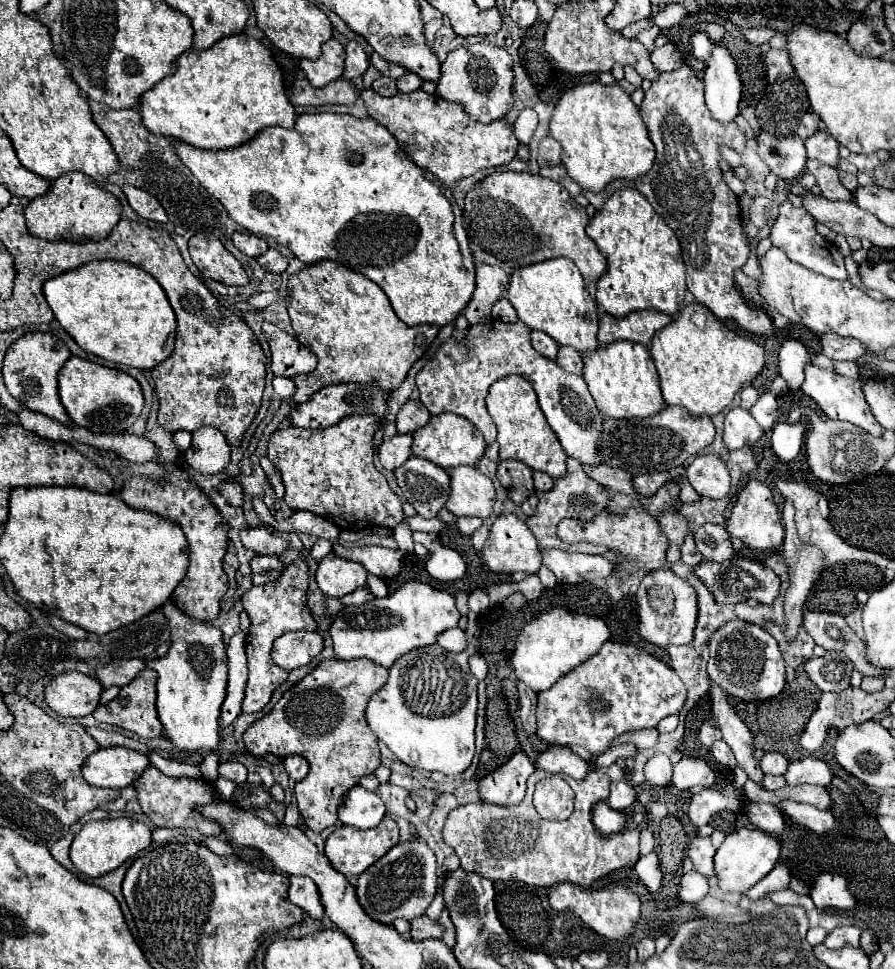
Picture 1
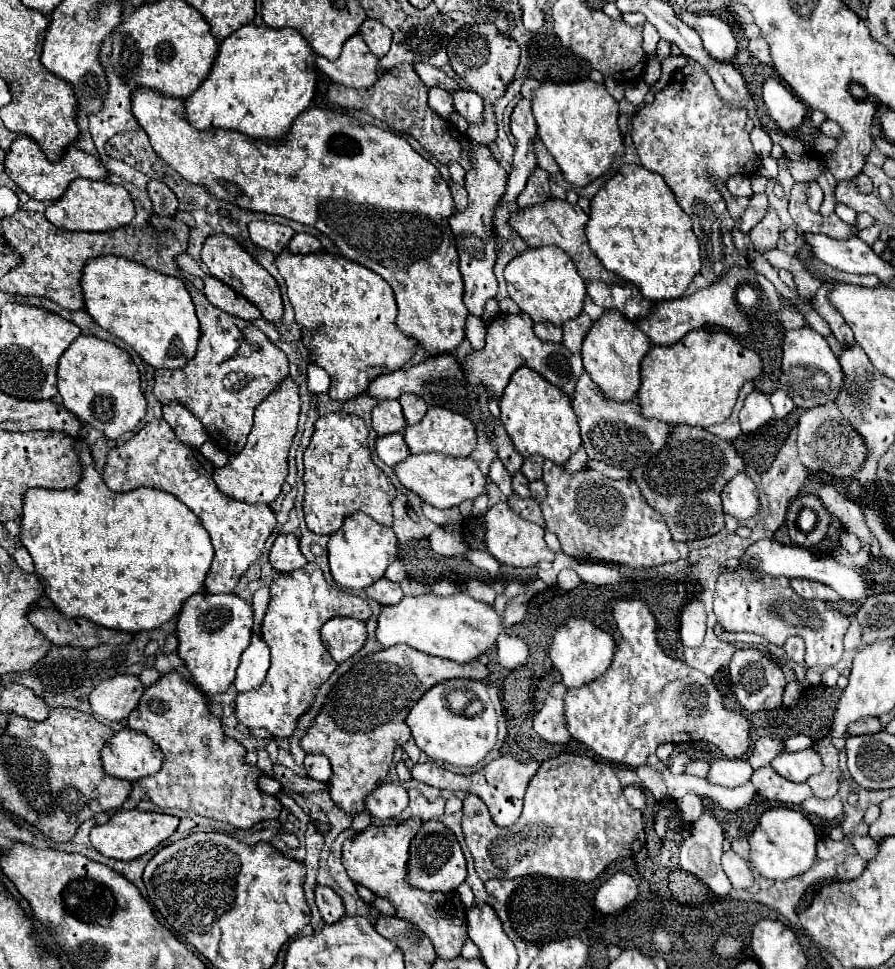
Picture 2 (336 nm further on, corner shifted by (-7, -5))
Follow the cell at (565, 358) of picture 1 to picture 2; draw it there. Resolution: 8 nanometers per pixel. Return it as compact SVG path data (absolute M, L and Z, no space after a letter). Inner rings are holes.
M581 313L577 319L571 319L563 327L563 345L571 353L579 353L581 351L581 343L583 343L583 339L585 339L589 329L591 329L591 319L589 319L587 313Z

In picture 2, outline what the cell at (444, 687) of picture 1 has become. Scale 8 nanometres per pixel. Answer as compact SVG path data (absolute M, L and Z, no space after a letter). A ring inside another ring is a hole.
M449 679L431 687L407 717L411 737L417 747L435 761L455 767L473 767L485 759L497 741L497 715L487 695L487 687L473 679ZM475 699L475 711L465 711Z

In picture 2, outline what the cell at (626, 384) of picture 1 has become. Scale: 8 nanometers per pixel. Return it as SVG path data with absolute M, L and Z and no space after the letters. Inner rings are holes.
M613 309L605 311L603 317L593 323L589 335L583 341L581 357L585 371L591 375L593 383L601 387L601 391L619 403L627 403L637 395L641 387L641 359L649 349L649 337L641 333L641 329L637 329L637 325L633 325L625 315Z

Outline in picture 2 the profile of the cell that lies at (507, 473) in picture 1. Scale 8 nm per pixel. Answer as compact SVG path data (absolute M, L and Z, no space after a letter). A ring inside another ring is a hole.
M531 455L531 457L525 459L525 463L523 463L523 467L521 467L521 473L523 473L529 481L537 481L537 479L541 479L543 463L545 463L545 461L541 459L541 455Z

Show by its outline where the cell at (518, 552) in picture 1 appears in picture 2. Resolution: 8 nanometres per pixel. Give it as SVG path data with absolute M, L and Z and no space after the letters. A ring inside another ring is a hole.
M499 503L495 507L491 507L485 515L485 525L487 525L487 533L485 533L485 543L489 553L501 563L501 565L511 565L511 567L535 567L541 561L553 561L555 553L547 549L545 541L543 541L543 529L535 523L525 521L523 517L517 517L507 503Z

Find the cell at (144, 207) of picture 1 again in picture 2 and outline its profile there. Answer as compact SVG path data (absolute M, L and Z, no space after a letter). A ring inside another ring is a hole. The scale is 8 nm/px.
M149 181L147 185L149 199L153 201L153 211L163 217L173 217L177 211L177 197L175 193L161 181Z

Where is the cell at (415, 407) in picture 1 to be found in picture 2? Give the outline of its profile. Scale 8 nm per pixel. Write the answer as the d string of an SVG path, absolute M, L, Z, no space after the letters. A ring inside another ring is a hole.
M403 395L399 403L403 407L403 413L405 413L405 419L407 419L409 425L419 423L423 419L423 415L427 413L427 409L429 409L427 403L417 395Z

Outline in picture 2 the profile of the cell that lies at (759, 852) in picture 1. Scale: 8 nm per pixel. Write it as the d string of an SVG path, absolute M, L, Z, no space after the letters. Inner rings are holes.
M777 807L761 815L755 831L749 835L749 845L751 845L751 853L749 853L751 867L767 879L785 881L805 873L811 867L811 863L815 861L817 835L809 819L801 811Z

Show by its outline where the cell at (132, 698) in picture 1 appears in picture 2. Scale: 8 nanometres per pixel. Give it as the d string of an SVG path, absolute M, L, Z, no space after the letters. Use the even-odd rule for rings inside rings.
M171 671L159 677L159 681L145 689L139 705L129 713L127 727L139 733L145 733L163 753L163 767L147 779L139 781L139 787L147 793L147 797L159 805L169 809L193 811L197 815L217 819L223 823L231 823L237 829L251 829L255 823L277 819L281 813L281 805L275 797L269 797L257 789L257 777L261 771L257 767L249 767L243 759L245 747L235 739L225 737L221 729L221 719L209 713L205 697L189 683L181 673Z

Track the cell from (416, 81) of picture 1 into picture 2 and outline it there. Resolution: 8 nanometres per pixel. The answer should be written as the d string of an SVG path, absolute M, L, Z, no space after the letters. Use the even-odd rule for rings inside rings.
M429 89L429 99L427 99L427 103L429 103L429 107L437 113L437 115L441 115L441 117L449 117L451 113L453 113L453 103L451 103L451 95L445 91L445 89Z

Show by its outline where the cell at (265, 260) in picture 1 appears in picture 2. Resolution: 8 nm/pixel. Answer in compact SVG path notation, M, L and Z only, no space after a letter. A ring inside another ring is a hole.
M297 233L287 249L293 253L293 255L309 255L309 253L317 253L321 251L321 243L313 237L313 235L307 235L307 233Z

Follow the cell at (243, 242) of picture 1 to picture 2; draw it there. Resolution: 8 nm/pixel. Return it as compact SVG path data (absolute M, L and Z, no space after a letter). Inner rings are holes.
M253 221L249 223L249 237L251 241L261 247L261 249L267 249L275 255L279 255L289 239L293 237L293 229L291 227L285 227L285 225L279 225L279 223L265 223L265 221Z

